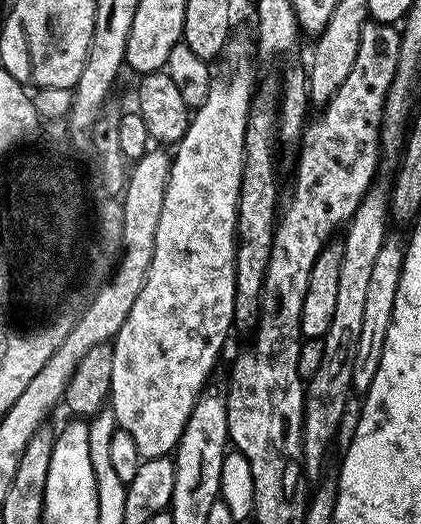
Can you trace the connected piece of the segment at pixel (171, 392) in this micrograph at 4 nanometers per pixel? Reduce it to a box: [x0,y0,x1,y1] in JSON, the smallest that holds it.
[108,38,256,460]

